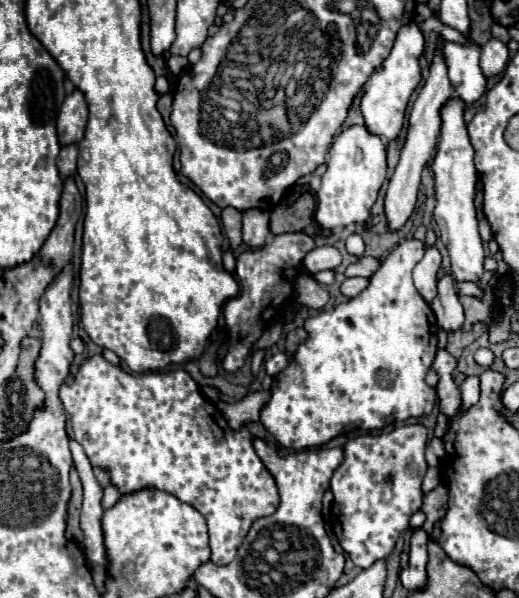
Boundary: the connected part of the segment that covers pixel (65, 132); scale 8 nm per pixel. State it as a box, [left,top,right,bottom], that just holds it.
[58,88,88,144]

